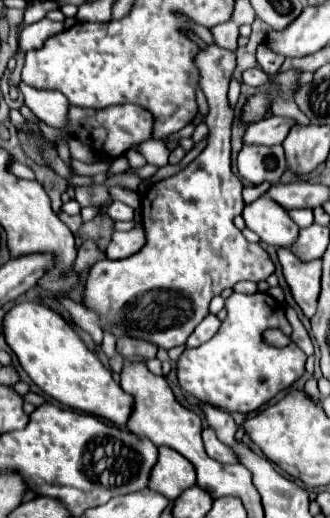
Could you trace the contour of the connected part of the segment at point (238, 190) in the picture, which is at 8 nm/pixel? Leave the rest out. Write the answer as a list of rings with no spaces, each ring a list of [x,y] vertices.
[[[208,44],[196,54],[196,68],[200,72],[200,88],[206,94],[208,116],[206,124],[210,128],[208,146],[202,154],[188,164],[182,172],[166,178],[148,188],[142,198],[142,224],[146,232],[146,244],[140,252],[124,260],[100,260],[96,262],[84,282],[84,306],[100,316],[100,328],[112,332],[118,338],[136,338],[156,344],[158,348],[184,346],[186,338],[208,314],[208,304],[224,288],[232,288],[240,280],[260,282],[274,272],[274,264],[268,252],[260,244],[250,244],[242,232],[234,226],[234,216],[244,208],[242,202],[242,182],[230,170],[230,126],[234,112],[228,108],[228,82],[236,66],[236,56],[230,50]]]

